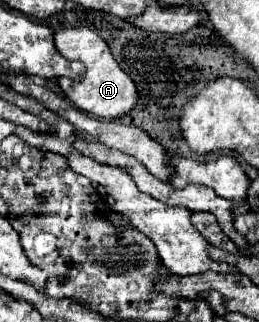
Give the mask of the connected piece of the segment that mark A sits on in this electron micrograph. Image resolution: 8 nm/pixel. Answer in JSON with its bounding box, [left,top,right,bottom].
[55,27,139,119]

